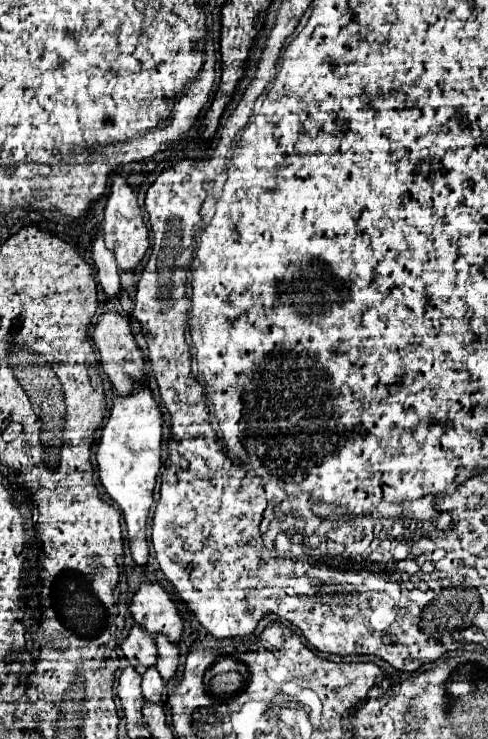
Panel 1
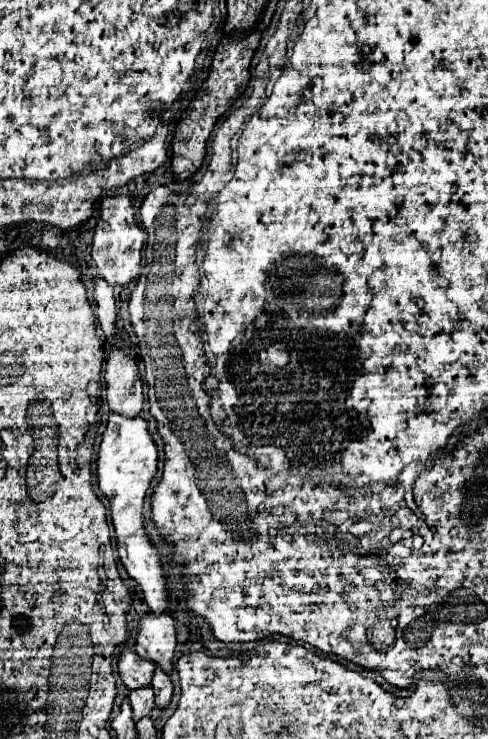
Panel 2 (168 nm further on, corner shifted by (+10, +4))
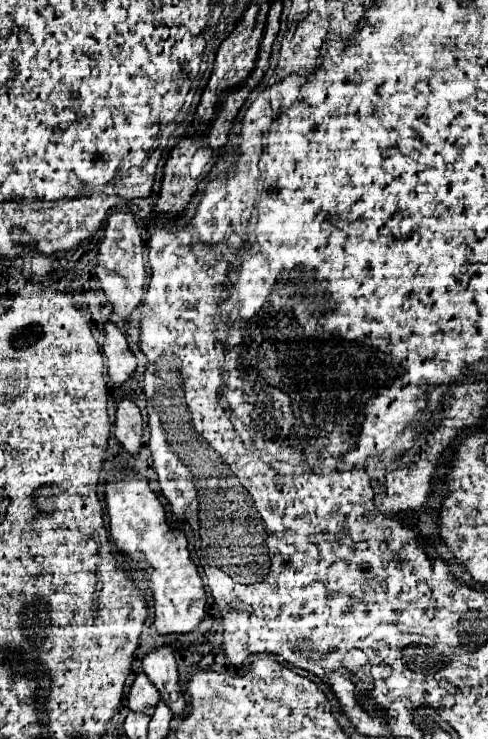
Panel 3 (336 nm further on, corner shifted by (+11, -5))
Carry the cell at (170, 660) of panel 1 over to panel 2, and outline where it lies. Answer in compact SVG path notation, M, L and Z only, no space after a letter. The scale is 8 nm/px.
M159 665L155 667L151 687L155 691L155 707L167 707L171 701L171 695L173 695L173 683L171 683L169 675Z

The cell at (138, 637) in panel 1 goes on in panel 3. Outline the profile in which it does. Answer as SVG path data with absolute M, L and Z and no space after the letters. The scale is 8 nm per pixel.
M138 674L132 688L130 688L130 696L128 696L128 708L132 712L142 712L152 716L156 710L156 704L160 702L160 694L156 690L156 686L152 686L148 682L146 674Z

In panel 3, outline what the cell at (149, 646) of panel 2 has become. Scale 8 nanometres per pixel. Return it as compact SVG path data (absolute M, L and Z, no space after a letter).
M162 646L142 660L144 674L158 688L160 698L172 710L172 714L182 714L186 708L186 700L182 698L182 690L178 684L178 668L170 646Z

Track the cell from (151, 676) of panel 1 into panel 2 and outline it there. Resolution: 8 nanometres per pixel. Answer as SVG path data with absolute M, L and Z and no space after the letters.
M151 687L133 689L133 691L129 691L129 701L131 701L131 709L133 709L133 719L139 721L141 717L149 715L151 709L155 707L153 689L151 689Z

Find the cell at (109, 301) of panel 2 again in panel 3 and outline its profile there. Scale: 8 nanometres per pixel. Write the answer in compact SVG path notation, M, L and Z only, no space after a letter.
M104 324L104 356L108 362L108 376L114 388L120 388L136 370L136 358L132 356L124 334L116 328L116 324Z

